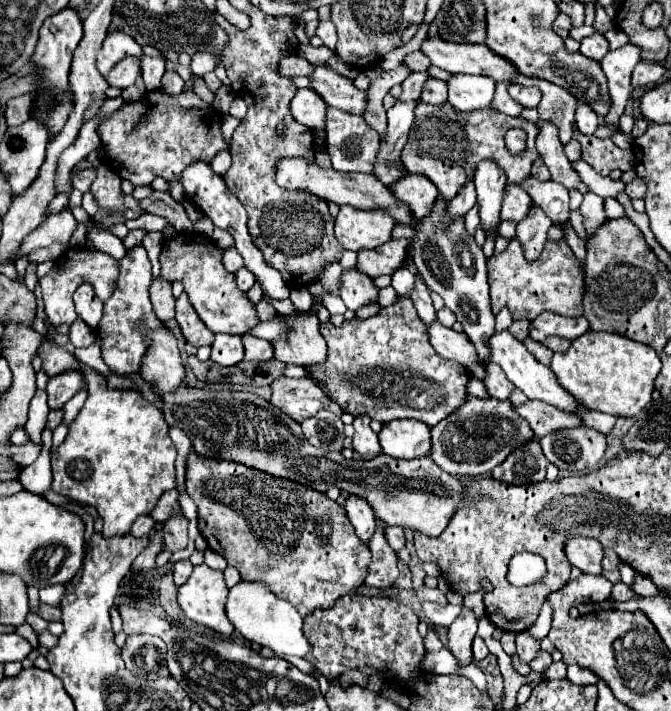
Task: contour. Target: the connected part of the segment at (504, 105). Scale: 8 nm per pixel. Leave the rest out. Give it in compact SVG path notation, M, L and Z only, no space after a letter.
M496 83L498 91L496 91L496 111L506 113L510 117L518 117L522 113L522 107L508 95L506 85L504 83Z

